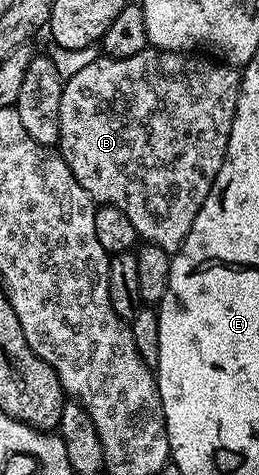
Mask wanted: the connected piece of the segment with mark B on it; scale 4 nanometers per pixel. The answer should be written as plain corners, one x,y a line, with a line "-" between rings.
148,48
137,52
137,56
129,56
128,58
101,56
93,64
81,68
81,72
77,72
72,78
64,81
61,108
59,109
57,146
63,159
69,164
77,184
81,184
81,188
85,188
85,192
89,192
89,196
95,199
96,203
121,208
129,216
129,224
133,224
135,233
140,239
153,242
168,252
178,250
179,245
185,240
189,228
193,228
193,220
197,216
197,212
201,212
201,204
205,204
205,196
209,196
213,180
226,159
229,132
233,128
233,116
237,108
239,79
241,77
240,71
234,66
226,65
219,60
208,60
203,56
190,58
189,55
190,53
187,52

